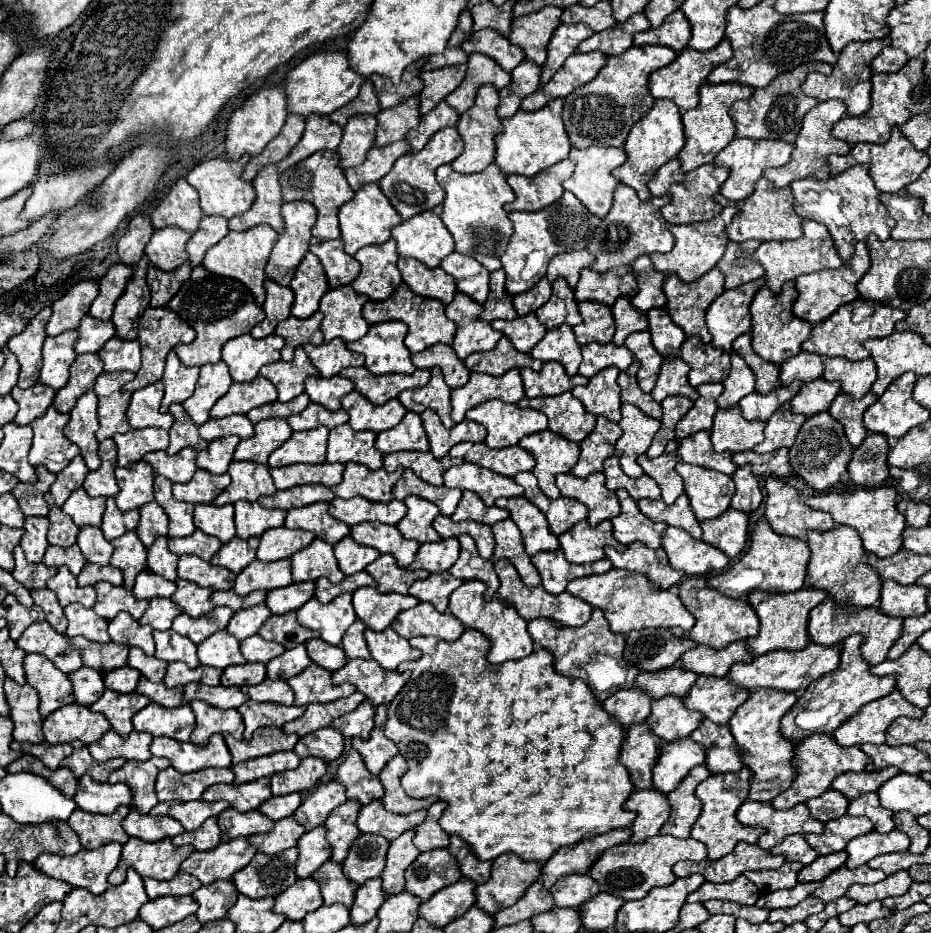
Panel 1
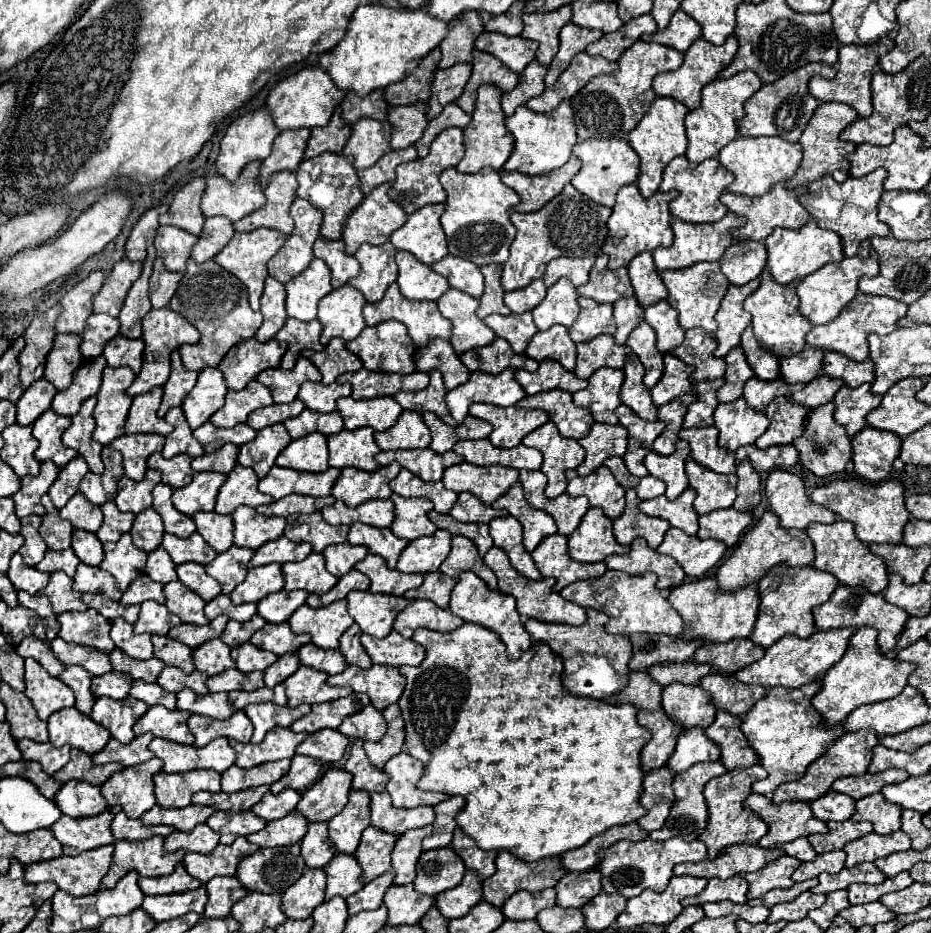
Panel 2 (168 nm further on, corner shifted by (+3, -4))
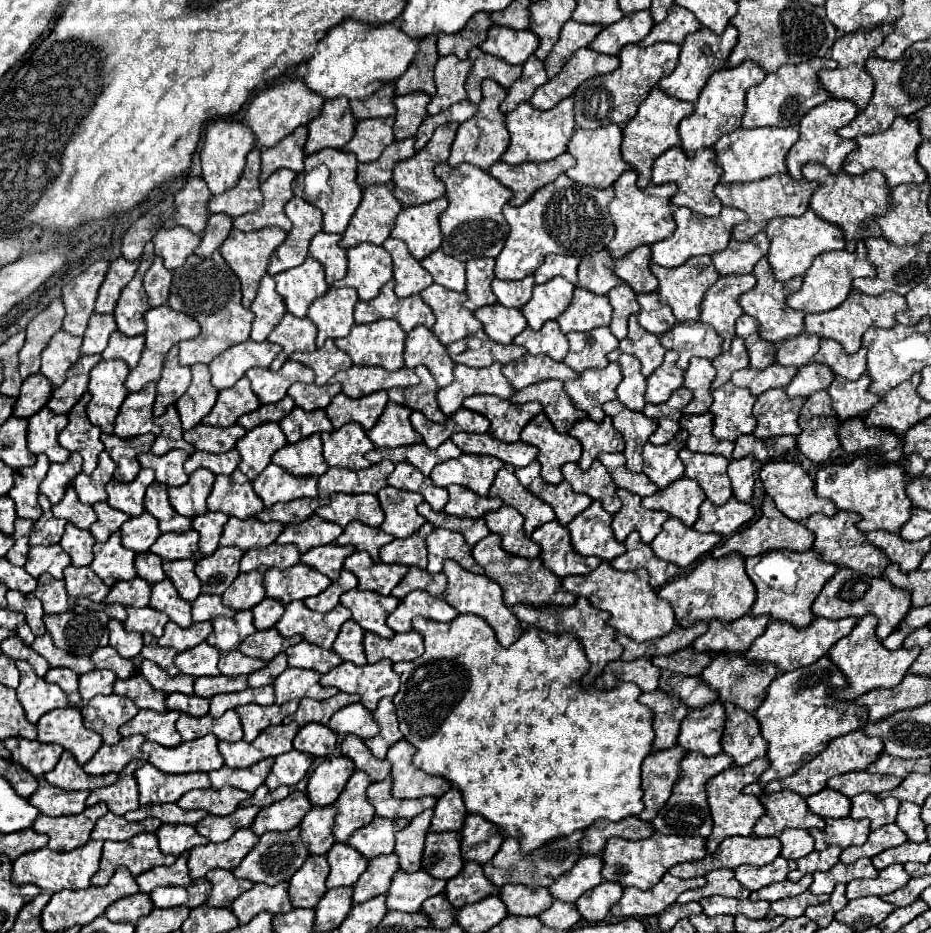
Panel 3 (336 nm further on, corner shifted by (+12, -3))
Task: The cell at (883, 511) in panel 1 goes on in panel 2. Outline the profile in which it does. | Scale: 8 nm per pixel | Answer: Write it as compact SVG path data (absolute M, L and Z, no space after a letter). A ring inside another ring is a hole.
M833 480L827 486L815 488L811 500L833 510L839 518L853 522L857 538L865 544L899 544L903 540L903 528L911 518L905 508L903 486L899 480L883 480L879 484L867 484L863 480Z

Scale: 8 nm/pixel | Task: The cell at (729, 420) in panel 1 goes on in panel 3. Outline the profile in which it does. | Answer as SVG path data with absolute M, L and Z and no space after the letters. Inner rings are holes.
M726 383L712 391L712 407L710 413L714 415L714 437L736 441L740 435L748 435L756 429L756 419L752 415L752 405L756 397L750 391L734 387Z

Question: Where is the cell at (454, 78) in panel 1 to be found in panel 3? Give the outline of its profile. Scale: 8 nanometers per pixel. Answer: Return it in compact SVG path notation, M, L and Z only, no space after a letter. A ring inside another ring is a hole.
M446 55L446 57L438 59L436 69L434 69L436 95L432 97L432 101L426 107L428 115L436 115L436 113L448 109L450 105L466 99L464 81L466 81L466 75L470 69L472 69L472 65L468 63L468 59L460 61L454 55Z

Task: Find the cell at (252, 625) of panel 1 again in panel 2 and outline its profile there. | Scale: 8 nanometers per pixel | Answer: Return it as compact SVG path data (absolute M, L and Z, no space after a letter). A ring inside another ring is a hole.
M255 614L251 620L247 620L247 622L229 620L229 622L227 622L227 628L225 628L223 634L221 634L221 640L223 640L225 644L229 644L231 648L237 648L237 646L249 642L249 638L251 638L257 630L261 630L263 624L265 624L265 620L263 620L261 616L257 616L257 614Z

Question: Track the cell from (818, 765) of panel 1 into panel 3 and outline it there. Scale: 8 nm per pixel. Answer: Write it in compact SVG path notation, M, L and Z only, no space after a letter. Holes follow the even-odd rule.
M852 731L848 735L842 735L838 739L832 739L832 743L810 763L806 763L798 773L782 779L782 781L770 781L764 791L770 795L770 793L776 793L776 791L782 791L782 789L790 789L794 793L798 793L800 797L810 797L818 791L822 791L826 787L826 781L834 775L840 775L840 773L850 773L850 771L862 771L866 769L874 759L878 759L878 755L882 753L884 745L882 745L882 739L878 737L866 737L862 731Z

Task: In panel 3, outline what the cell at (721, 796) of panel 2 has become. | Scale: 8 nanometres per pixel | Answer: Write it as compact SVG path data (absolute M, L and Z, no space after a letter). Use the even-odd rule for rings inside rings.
M754 759L752 763L744 765L744 767L730 767L722 773L718 773L718 777L712 777L706 783L706 793L708 793L708 805L710 805L710 813L712 813L712 821L714 821L714 829L710 833L710 837L706 839L706 853L714 853L716 847L726 839L726 837L734 837L734 835L752 835L752 829L756 825L756 821L764 815L764 807L758 801L758 797L754 795L742 795L742 789L748 783L758 781L758 777L764 773L764 769L768 767L768 759Z

